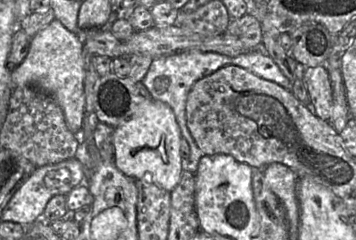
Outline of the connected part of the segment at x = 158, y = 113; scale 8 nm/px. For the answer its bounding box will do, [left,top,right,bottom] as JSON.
[112,99,184,193]

